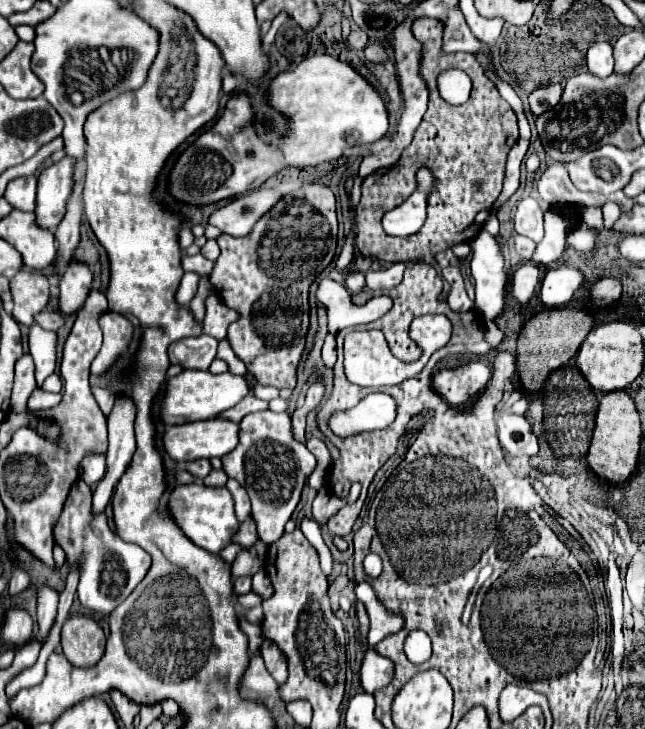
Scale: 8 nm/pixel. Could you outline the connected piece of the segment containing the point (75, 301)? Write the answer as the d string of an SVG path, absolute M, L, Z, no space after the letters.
M70 265L58 283L60 295L58 295L58 309L62 315L70 317L80 311L82 303L86 301L90 289L92 289L92 271L86 265Z

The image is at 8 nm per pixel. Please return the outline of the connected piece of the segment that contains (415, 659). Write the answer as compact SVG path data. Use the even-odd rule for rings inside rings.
M412 631L406 637L404 651L406 651L406 657L412 663L424 663L424 661L428 661L430 659L430 653L432 653L430 637L424 631Z

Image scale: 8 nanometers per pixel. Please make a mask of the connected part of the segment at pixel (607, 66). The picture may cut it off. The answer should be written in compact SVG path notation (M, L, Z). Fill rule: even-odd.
M594 43L588 49L588 71L596 77L606 79L614 71L614 59L612 59L612 45L610 43Z

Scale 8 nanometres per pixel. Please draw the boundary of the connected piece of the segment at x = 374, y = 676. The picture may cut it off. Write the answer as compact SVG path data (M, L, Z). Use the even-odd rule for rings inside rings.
M366 653L360 667L360 685L364 693L374 693L392 681L394 663L378 653Z

